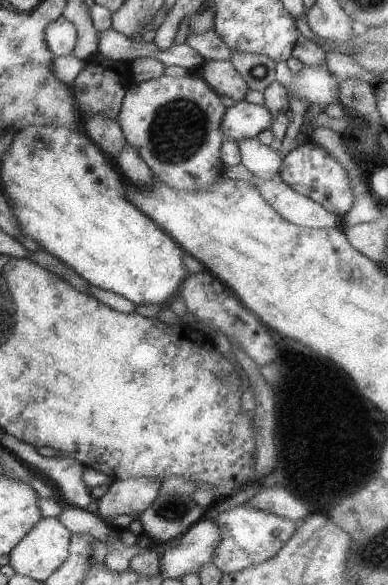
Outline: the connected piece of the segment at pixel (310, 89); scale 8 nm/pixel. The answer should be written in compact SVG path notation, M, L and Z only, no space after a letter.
M326 61L325 65L304 65L299 73L293 73L285 62L276 62L275 71L276 80L287 89L288 95L293 93L295 97L307 101L309 107L311 105L323 105L325 111L331 103L339 103L339 79L331 73L330 69L327 69Z

